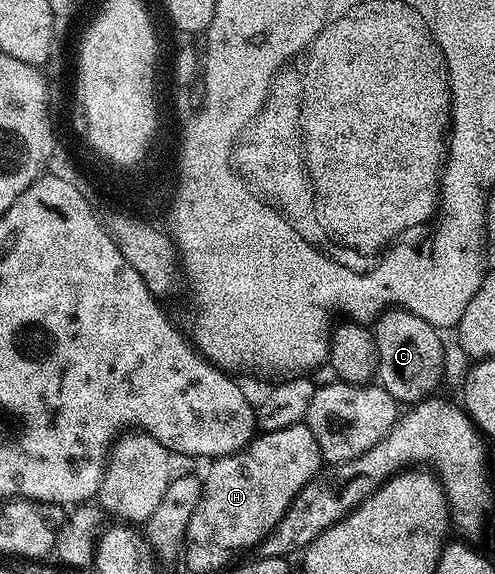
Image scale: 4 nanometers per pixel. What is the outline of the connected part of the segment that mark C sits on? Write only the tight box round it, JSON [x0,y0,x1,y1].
[373,308,447,406]

